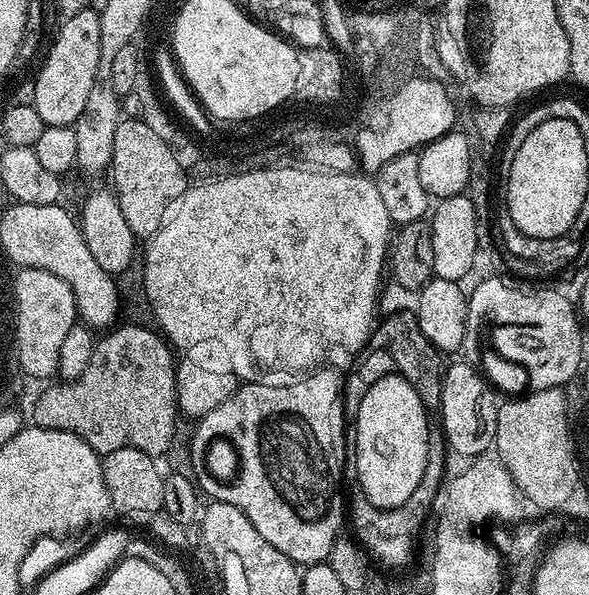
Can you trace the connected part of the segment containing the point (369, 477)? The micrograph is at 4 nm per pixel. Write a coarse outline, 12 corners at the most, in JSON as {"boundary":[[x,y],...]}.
{"boundary":[[399,373],[352,420],[352,469],[385,511],[419,486],[430,418]]}

